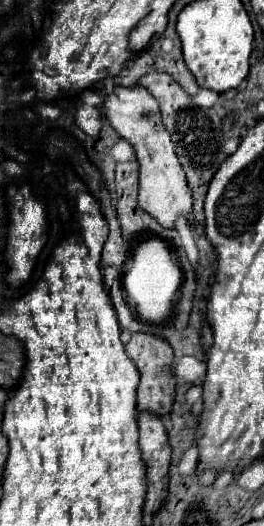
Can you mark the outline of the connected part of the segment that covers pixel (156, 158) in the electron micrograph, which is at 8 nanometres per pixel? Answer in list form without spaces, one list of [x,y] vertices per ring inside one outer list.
[[[114,87],[108,97],[104,97],[104,111],[110,125],[122,135],[136,151],[136,159],[140,163],[140,189],[138,189],[138,205],[148,211],[154,219],[158,219],[164,227],[174,227],[176,215],[182,213],[184,217],[192,219],[192,195],[186,185],[184,169],[176,157],[174,145],[170,141],[170,133],[166,131],[158,101],[142,87]]]

